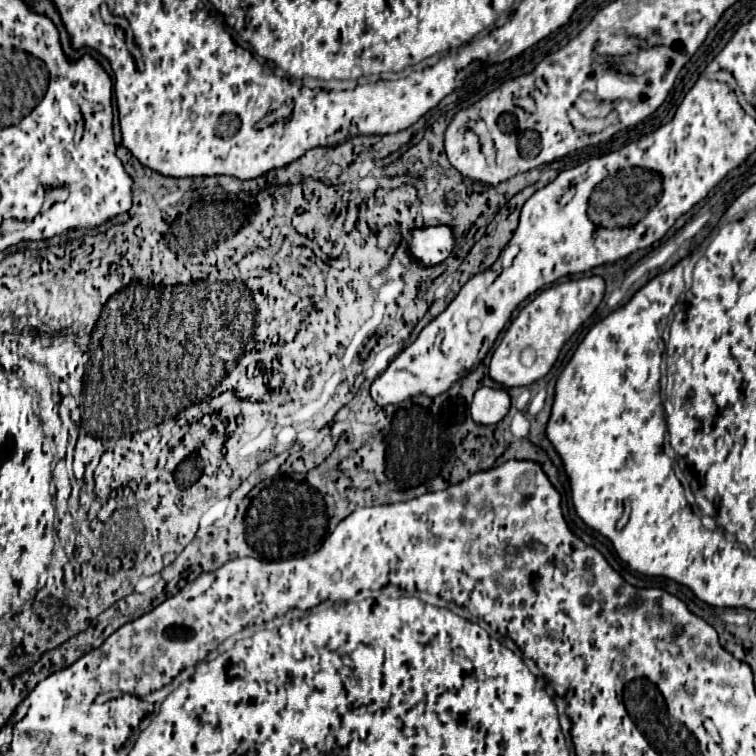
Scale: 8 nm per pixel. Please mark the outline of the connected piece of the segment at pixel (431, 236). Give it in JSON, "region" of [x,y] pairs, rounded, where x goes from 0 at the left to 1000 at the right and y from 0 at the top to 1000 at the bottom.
{"region":[[[593,296],[582,299],[561,299],[542,304],[542,325],[540,336],[548,347],[571,354],[587,347],[603,325],[601,304]]]}

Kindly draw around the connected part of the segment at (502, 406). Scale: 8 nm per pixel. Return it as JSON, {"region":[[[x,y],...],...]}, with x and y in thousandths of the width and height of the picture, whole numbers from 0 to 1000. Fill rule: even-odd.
{"region":[[[635,513],[627,521],[627,532],[622,537],[624,556],[630,561],[656,561],[675,542],[675,524],[669,516],[656,513]]]}

